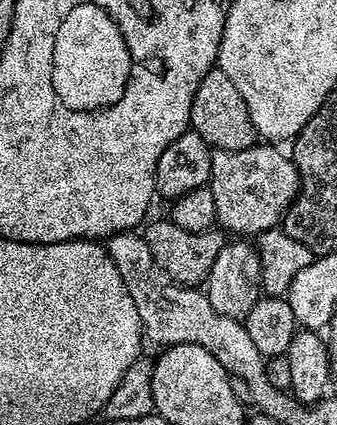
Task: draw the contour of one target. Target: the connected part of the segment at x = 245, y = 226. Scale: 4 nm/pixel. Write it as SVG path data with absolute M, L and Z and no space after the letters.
M256 142L245 150L212 151L209 187L217 206L215 219L224 224L228 233L236 232L239 238L258 238L265 230L280 227L284 214L299 195L299 175L295 161L279 148L282 147L271 142Z

